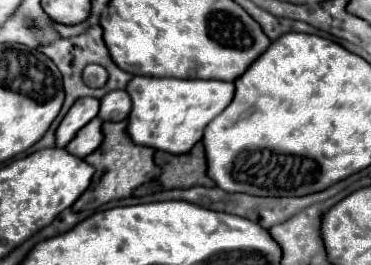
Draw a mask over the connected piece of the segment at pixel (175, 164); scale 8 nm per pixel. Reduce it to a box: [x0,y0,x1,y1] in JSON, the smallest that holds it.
[156,143,214,189]

